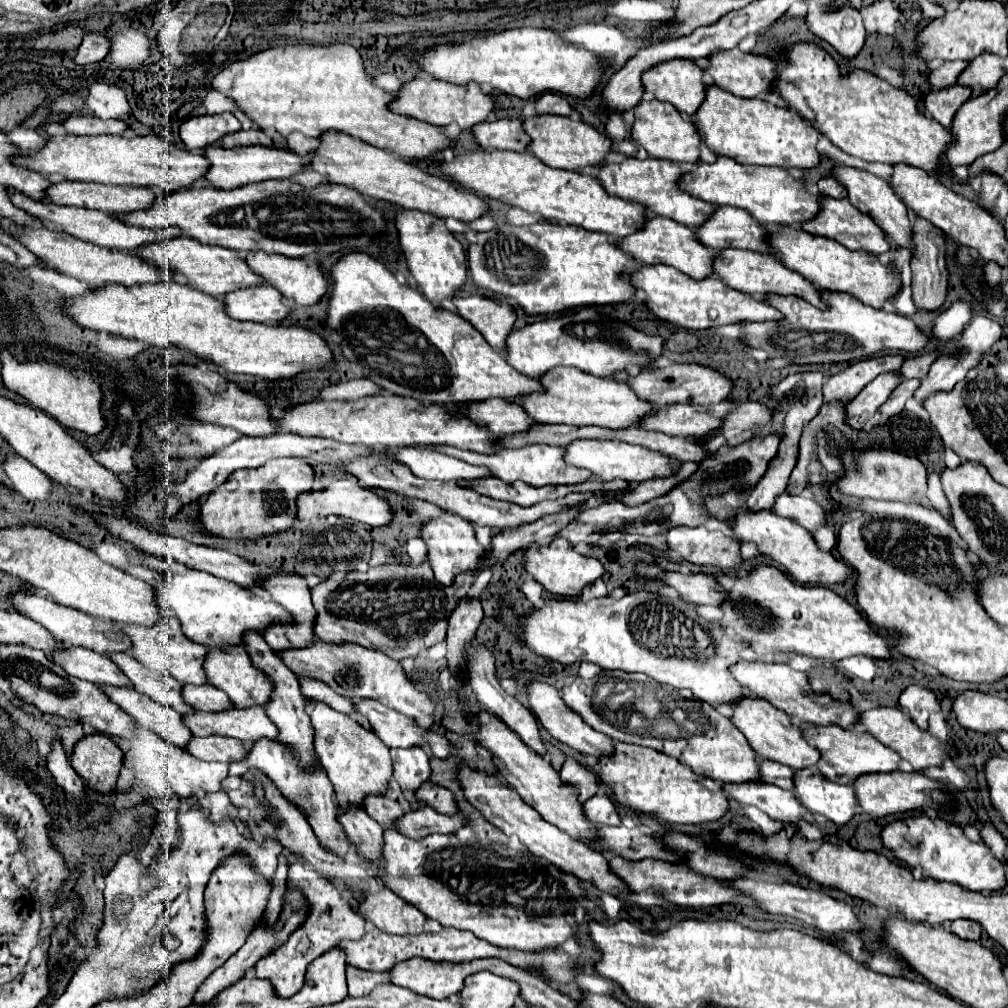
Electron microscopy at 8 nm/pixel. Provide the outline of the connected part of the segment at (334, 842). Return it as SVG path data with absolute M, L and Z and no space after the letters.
M260 740L260 742L252 742L250 744L250 752L248 752L248 760L244 764L240 762L232 762L230 764L230 774L244 774L248 768L258 768L262 770L268 778L272 778L276 782L276 786L280 788L280 792L284 796L288 796L290 800L294 800L298 804L298 810L306 816L308 824L312 826L312 830L316 832L316 836L320 838L320 842L344 856L348 852L348 842L344 836L342 826L336 820L336 796L334 796L334 788L332 782L328 780L324 766L316 760L316 768L312 768L312 774L304 772L304 768L300 768L300 764L296 764L296 756L292 756L292 752L288 752L288 746L280 744L280 740Z

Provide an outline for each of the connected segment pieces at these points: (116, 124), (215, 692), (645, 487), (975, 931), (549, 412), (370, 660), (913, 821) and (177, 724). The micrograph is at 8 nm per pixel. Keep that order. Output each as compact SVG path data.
M68 116L62 120L62 126L70 134L88 134L88 136L98 136L98 134L122 134L126 130L126 122L122 120L102 120L102 118L92 118L92 116Z
M188 684L182 688L184 688L184 700L188 700L188 704L192 704L196 710L218 712L232 708L228 696L212 684Z
M678 474L668 476L664 480L646 480L644 484L634 486L630 492L624 492L622 502L626 502L626 504L642 504L646 500L664 496L666 492L670 492L670 488L674 488L680 482L682 482L682 476L678 476Z
M956 920L950 924L950 930L964 940L978 940L980 938L980 924L976 924L974 920Z
M552 368L552 372L544 372L542 378L538 378L540 384L544 384L544 392L532 392L532 396L518 396L514 402L522 404L524 412L532 416L532 420L540 420L542 424L572 424L572 426L606 426L606 428L628 428L636 424L644 414L652 412L652 404L640 400L624 382L616 382L612 378L598 378L586 372L580 372L578 368Z
M316 638L304 648L288 648L284 652L276 652L276 656L280 656L280 660L284 660L284 664L288 664L292 672L296 672L296 676L312 676L314 680L324 680L324 684L346 698L374 698L412 718L418 714L432 716L434 712L434 704L430 702L430 698L414 688L414 684L402 672L400 662L388 658L382 652L368 650L352 642L330 644Z
M920 812L916 816L900 818L886 824L880 832L880 838L884 848L890 850L896 860L906 862L910 868L922 866L924 878L954 882L968 890L978 890L978 892L1000 890L1006 884L1002 862L994 858L990 848L986 844L968 840L962 828L948 820L942 818L932 820L928 814Z
M100 686L100 690L106 692L106 696L114 704L118 704L124 712L128 712L138 722L138 726L160 734L170 744L184 748L186 742L190 740L192 734L182 724L182 716L174 708L152 702L148 696L136 692L132 686L124 686L124 688Z

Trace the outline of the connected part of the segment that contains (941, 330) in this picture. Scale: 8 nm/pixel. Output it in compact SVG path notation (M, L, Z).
M956 300L948 310L942 310L934 322L932 334L938 344L946 344L948 340L962 334L962 328L972 320L972 302L970 300Z

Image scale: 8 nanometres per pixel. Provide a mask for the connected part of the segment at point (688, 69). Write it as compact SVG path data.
M676 58L676 60L668 60L664 64L652 66L644 72L642 76L642 86L646 92L652 92L656 96L656 100L662 102L670 102L676 110L680 110L686 116L692 116L698 106L704 100L704 82L702 82L702 68L696 66L692 60L684 60L684 58Z

